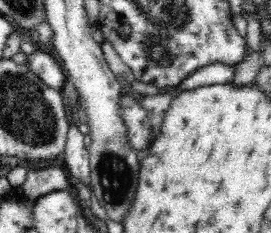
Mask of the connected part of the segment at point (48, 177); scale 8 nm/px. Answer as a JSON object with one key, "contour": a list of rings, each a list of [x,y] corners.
{"contour":[[[60,166],[30,168],[27,170],[26,181],[21,186],[23,195],[30,201],[35,201],[56,191],[71,191],[73,185],[66,170]]]}

